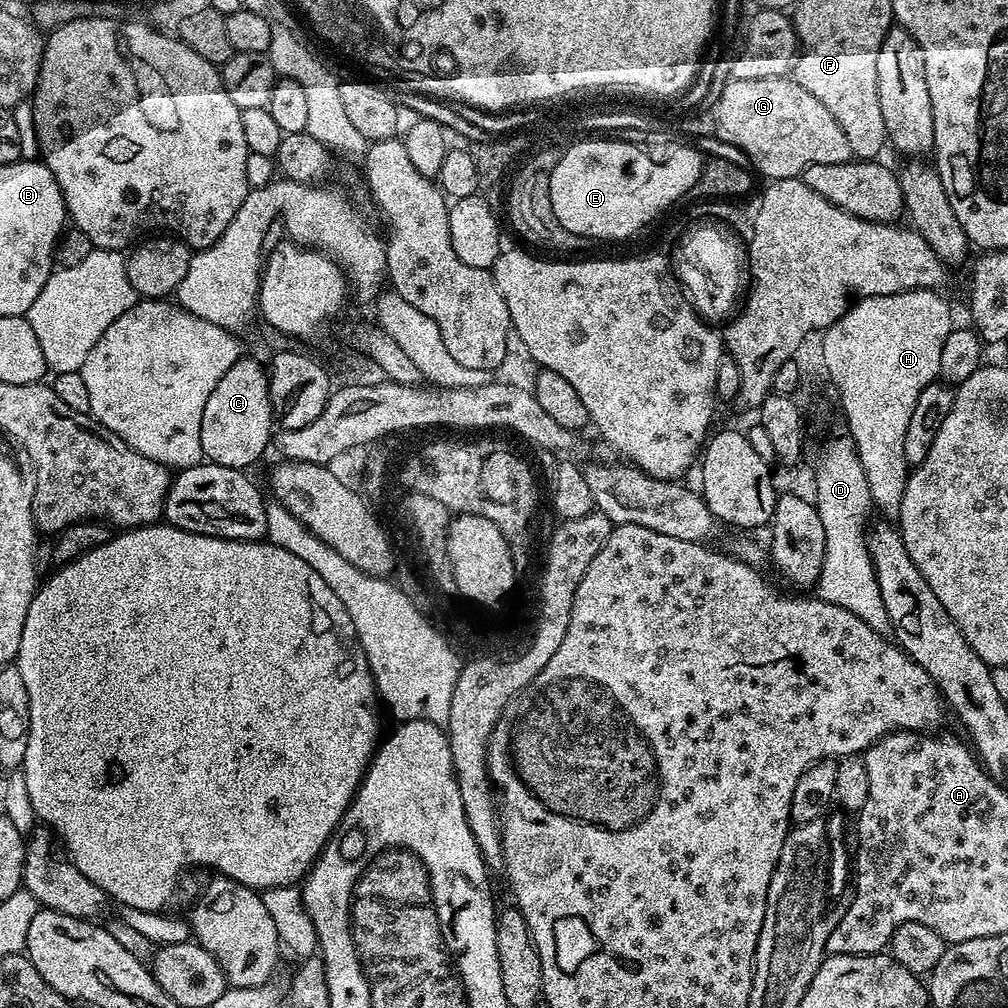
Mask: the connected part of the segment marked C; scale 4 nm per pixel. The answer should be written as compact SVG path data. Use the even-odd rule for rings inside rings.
M241 358L222 374L218 386L202 410L202 450L205 461L227 468L251 469L251 464L270 448L274 436L272 399L268 397L268 373L256 360Z

